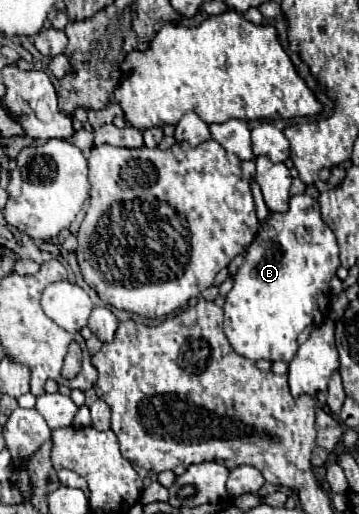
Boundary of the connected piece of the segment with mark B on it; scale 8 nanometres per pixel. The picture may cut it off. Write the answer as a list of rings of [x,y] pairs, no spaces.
[[[307,194],[291,196],[287,212],[271,212],[259,228],[255,240],[245,252],[245,260],[233,278],[233,288],[225,298],[225,336],[233,350],[249,360],[289,362],[297,354],[297,336],[317,322],[323,322],[329,312],[331,288],[329,282],[339,268],[339,246],[333,230],[321,218],[319,202]]]

